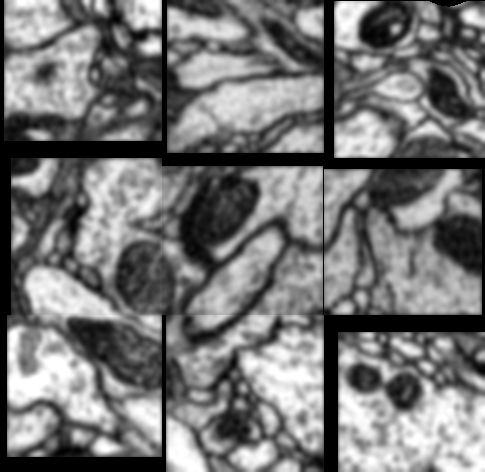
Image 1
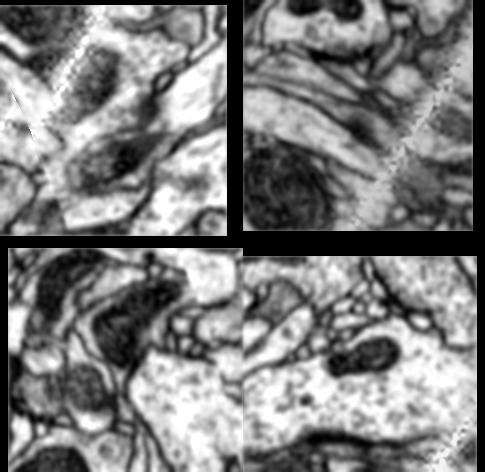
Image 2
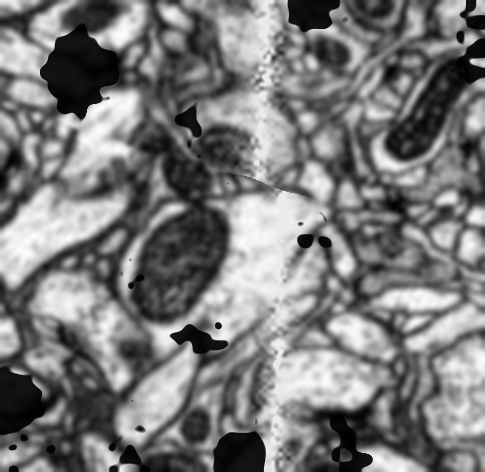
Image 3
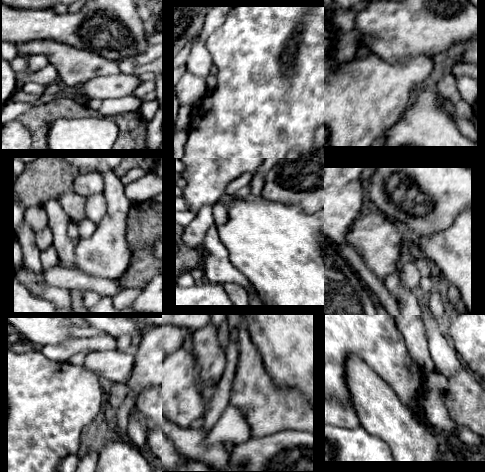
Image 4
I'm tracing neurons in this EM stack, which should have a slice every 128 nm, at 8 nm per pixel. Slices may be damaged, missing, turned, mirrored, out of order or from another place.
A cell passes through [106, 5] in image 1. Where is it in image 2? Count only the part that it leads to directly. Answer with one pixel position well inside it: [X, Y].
[399, 19]

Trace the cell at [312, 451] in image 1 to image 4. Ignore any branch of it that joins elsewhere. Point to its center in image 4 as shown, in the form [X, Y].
[171, 383]

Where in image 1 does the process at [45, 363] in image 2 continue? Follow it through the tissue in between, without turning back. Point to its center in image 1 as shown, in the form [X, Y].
[475, 127]

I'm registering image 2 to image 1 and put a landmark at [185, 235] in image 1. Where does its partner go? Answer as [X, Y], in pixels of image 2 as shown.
[46, 15]

